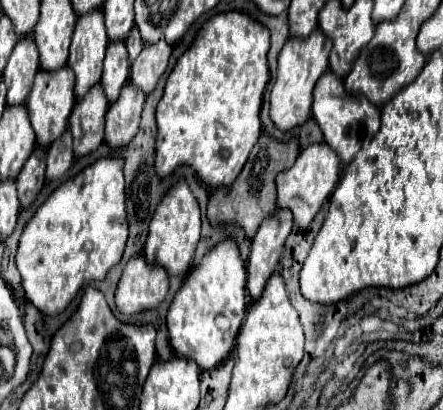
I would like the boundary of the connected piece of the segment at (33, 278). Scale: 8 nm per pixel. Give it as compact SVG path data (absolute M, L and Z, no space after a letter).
M104 157L62 183L26 223L16 251L26 299L40 313L62 313L88 281L104 279L110 267L122 259L126 239L122 157Z

